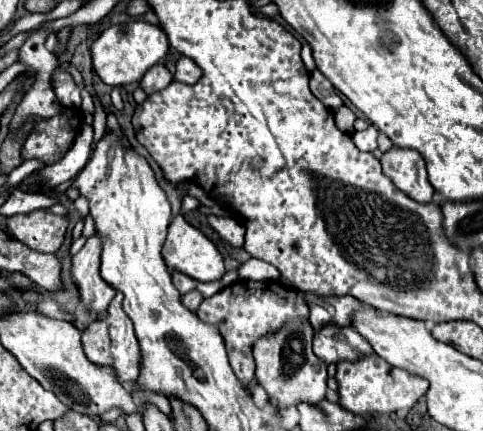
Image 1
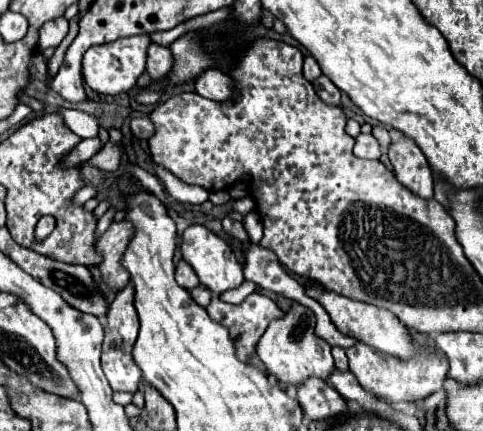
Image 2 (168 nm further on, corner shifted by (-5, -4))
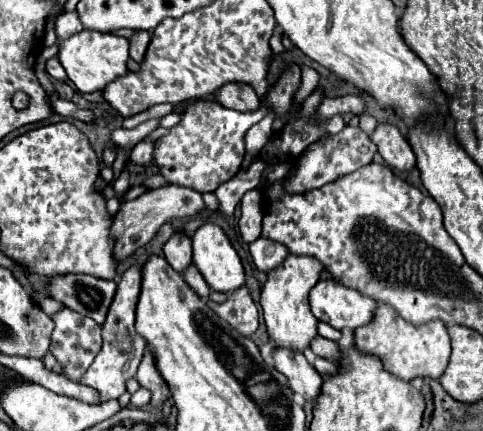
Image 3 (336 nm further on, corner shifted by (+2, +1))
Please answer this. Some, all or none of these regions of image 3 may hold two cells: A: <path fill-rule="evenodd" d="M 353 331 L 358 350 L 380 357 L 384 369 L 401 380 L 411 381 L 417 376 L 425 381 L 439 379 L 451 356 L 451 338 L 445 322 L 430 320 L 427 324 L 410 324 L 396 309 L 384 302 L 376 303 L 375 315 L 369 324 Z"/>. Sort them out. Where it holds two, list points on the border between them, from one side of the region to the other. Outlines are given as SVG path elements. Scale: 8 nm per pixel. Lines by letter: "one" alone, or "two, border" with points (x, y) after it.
A: one

